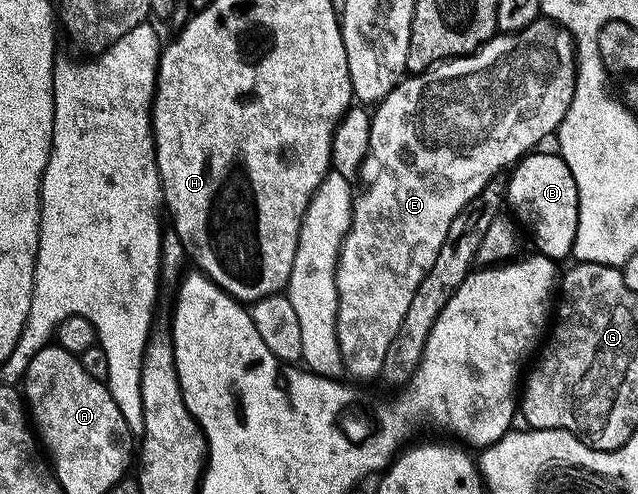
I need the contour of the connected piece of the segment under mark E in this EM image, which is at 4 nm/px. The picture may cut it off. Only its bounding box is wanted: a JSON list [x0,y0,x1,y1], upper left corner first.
[336,21,577,383]

